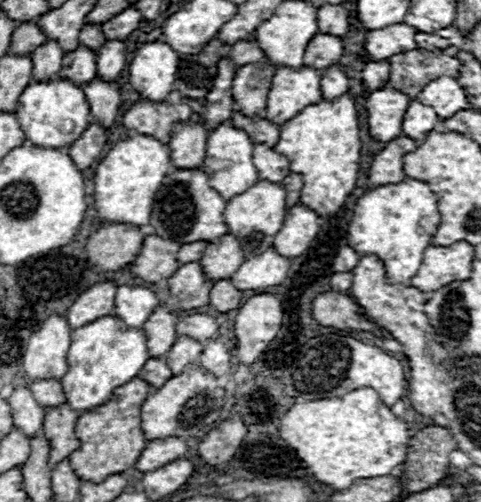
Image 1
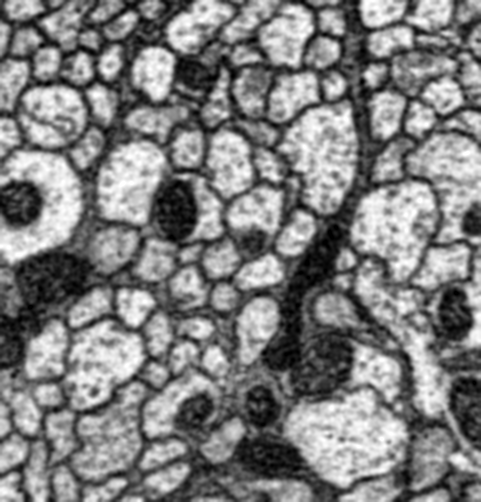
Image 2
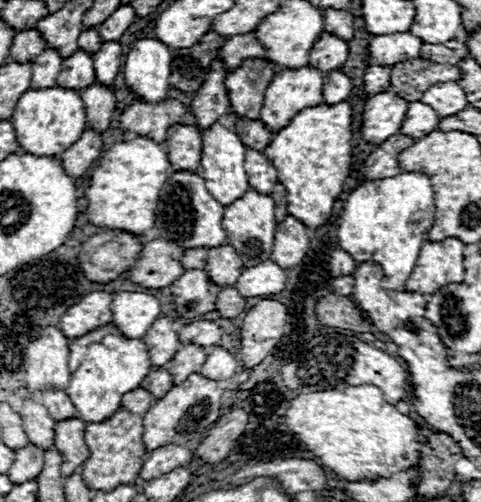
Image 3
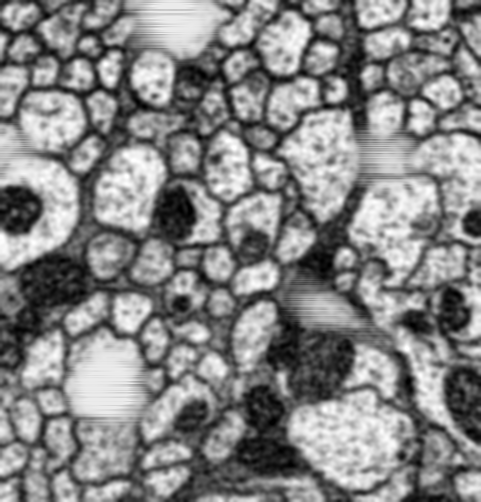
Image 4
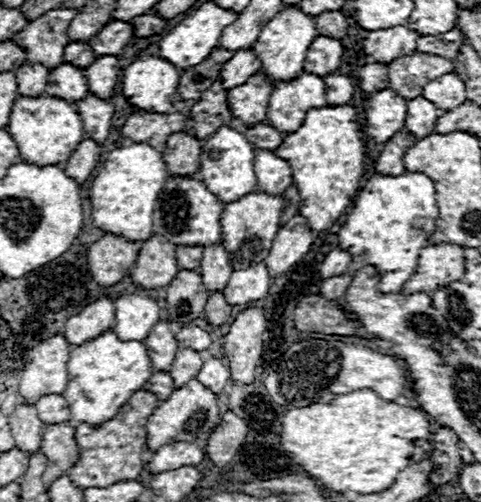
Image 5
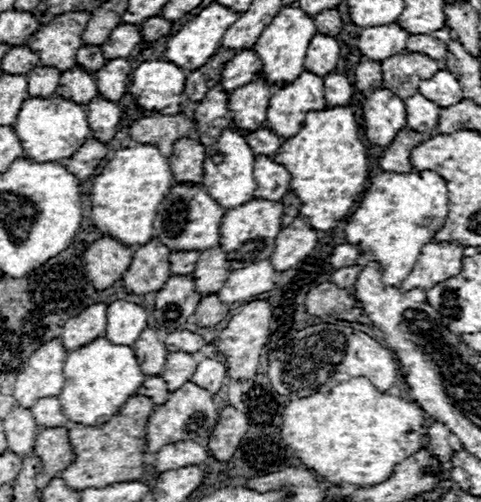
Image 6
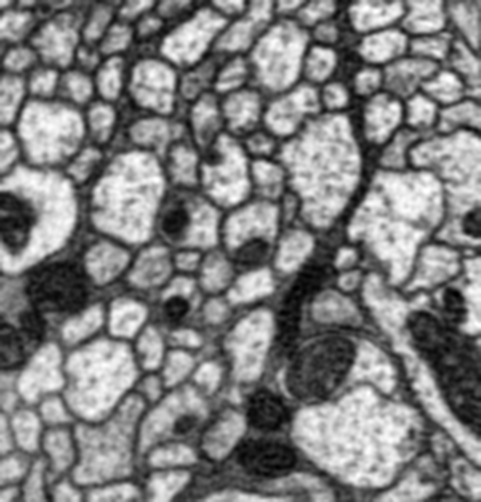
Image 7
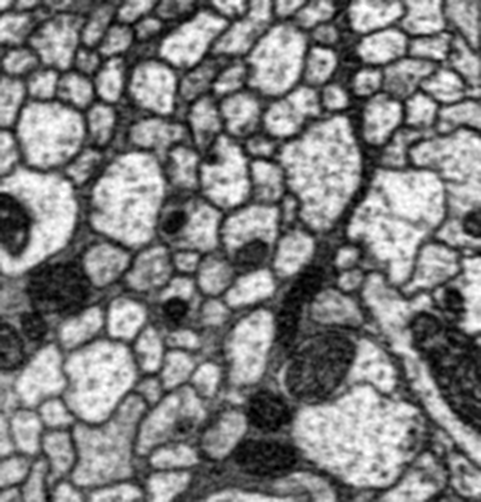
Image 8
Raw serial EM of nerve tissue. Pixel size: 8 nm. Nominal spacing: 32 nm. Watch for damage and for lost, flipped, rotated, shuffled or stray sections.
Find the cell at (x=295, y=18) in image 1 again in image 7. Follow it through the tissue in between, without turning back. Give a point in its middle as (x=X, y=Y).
(x=278, y=59)

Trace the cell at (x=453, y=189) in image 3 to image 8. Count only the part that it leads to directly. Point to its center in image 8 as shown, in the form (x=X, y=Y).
(x=477, y=195)

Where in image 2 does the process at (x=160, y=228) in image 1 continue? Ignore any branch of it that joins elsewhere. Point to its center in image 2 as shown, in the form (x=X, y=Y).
(x=187, y=211)

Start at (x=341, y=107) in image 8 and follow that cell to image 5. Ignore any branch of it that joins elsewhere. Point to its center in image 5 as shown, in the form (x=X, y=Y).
(x=339, y=91)

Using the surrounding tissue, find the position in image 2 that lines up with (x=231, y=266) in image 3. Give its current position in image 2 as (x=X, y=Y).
(x=227, y=262)

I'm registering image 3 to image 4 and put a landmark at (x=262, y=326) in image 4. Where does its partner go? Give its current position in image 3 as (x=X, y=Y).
(x=270, y=326)

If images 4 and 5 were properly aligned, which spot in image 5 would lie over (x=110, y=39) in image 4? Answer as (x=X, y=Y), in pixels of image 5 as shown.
(x=101, y=44)

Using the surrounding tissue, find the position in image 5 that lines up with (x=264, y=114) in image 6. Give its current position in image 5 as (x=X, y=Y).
(x=263, y=113)

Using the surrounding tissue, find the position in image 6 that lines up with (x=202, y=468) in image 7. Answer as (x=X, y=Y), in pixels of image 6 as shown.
(x=211, y=467)

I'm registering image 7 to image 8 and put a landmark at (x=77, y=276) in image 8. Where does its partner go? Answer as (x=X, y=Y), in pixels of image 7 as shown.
(x=77, y=276)

